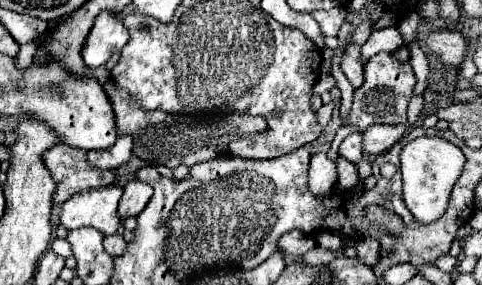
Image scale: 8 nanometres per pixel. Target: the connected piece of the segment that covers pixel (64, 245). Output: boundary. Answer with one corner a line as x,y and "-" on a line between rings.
54,238
52,244
50,244
51,249
58,255
68,258
73,255
71,246
66,240
60,240
60,238

